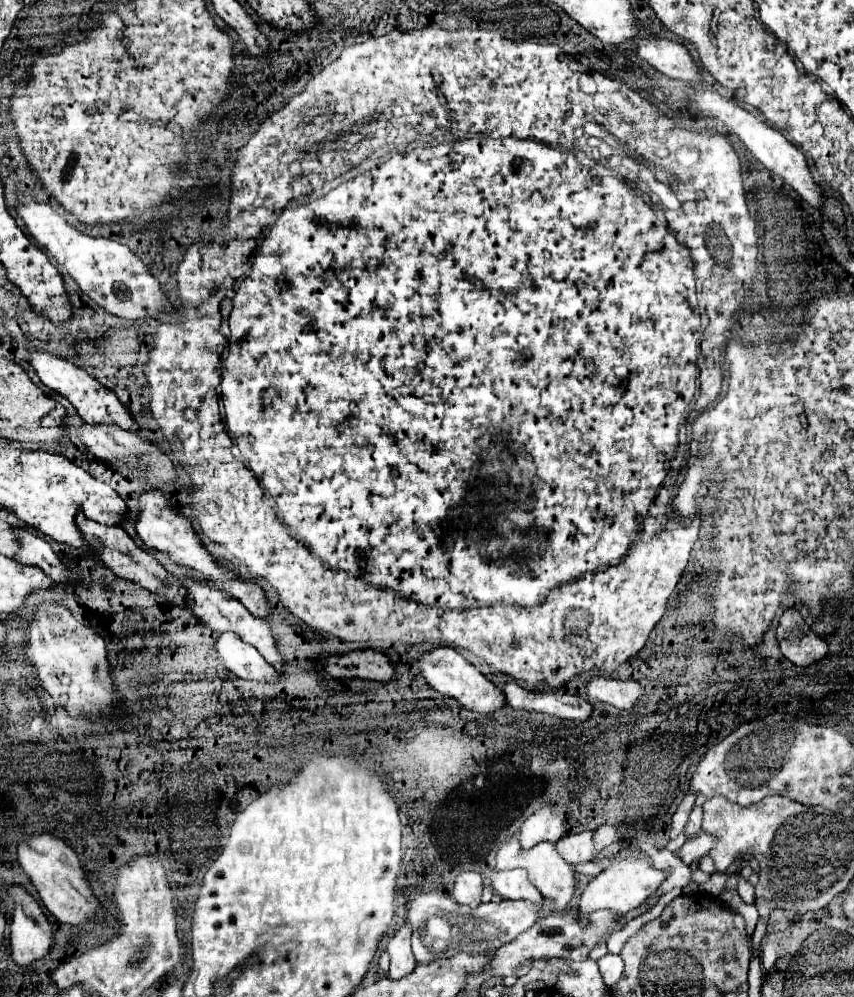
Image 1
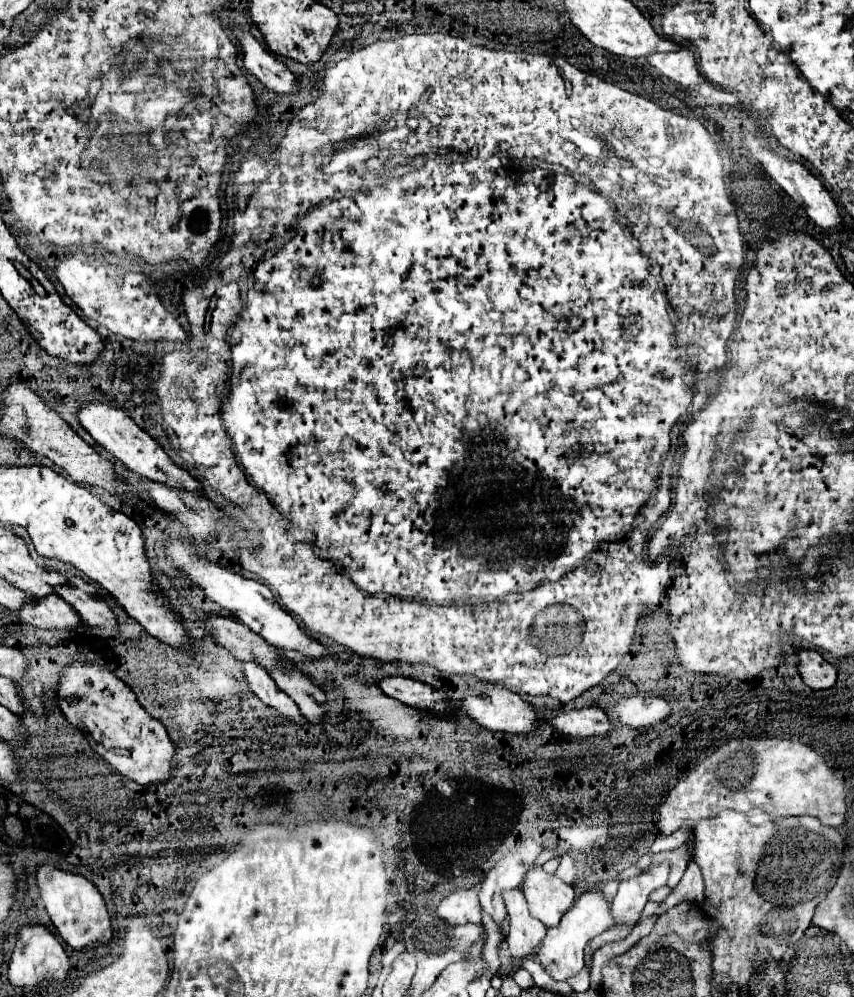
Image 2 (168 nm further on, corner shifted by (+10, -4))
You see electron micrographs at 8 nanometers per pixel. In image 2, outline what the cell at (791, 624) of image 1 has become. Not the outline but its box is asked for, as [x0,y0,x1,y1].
[794,647,836,689]

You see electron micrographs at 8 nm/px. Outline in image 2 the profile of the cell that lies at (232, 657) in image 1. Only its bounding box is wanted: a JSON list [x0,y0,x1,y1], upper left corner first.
[240,661,308,725]

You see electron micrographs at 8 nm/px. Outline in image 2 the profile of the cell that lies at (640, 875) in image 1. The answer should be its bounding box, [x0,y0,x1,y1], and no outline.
[536,889,614,981]

